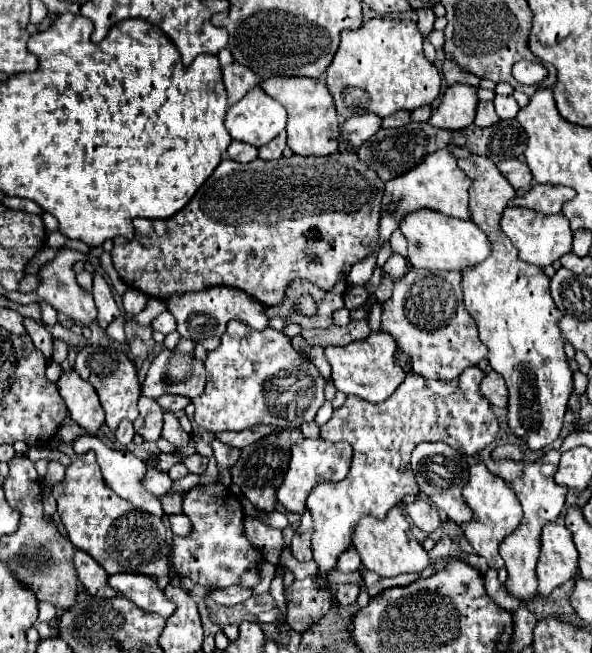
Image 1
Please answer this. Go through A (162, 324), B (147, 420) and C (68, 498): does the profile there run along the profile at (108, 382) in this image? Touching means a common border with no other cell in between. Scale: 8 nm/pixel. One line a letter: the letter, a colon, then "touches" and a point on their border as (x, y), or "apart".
A: apart
B: touches (138, 408)
C: apart

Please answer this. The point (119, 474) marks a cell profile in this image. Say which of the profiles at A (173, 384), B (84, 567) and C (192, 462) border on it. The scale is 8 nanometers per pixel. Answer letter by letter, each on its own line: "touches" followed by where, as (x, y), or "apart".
A: apart
B: apart
C: apart

